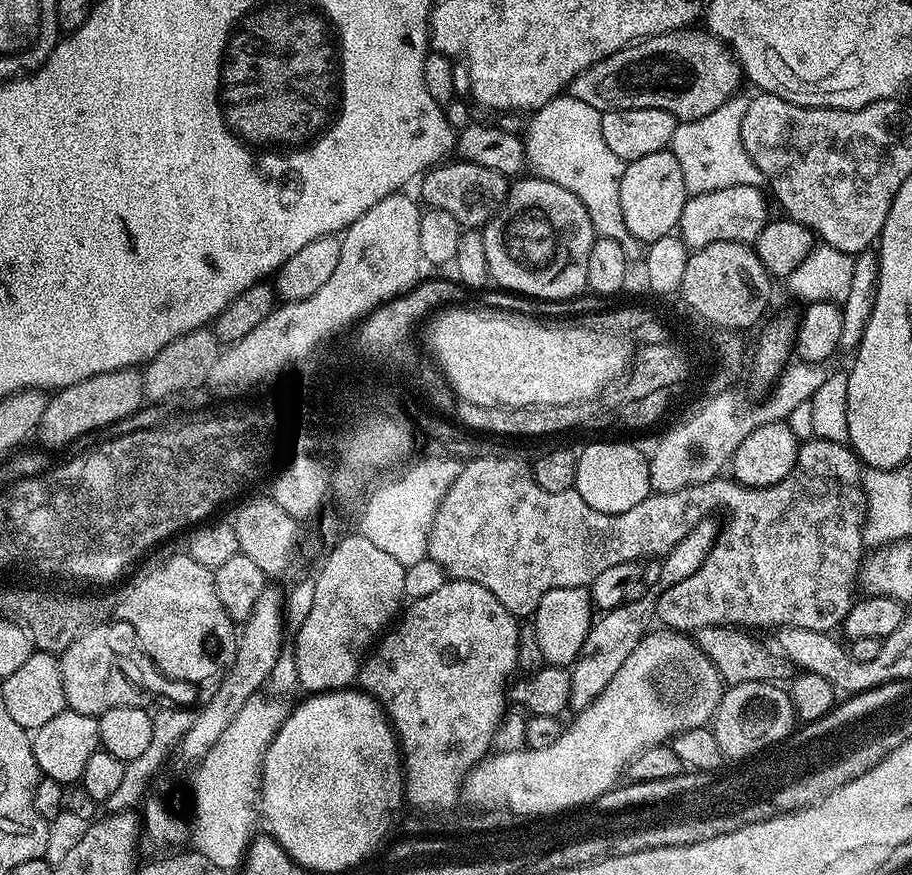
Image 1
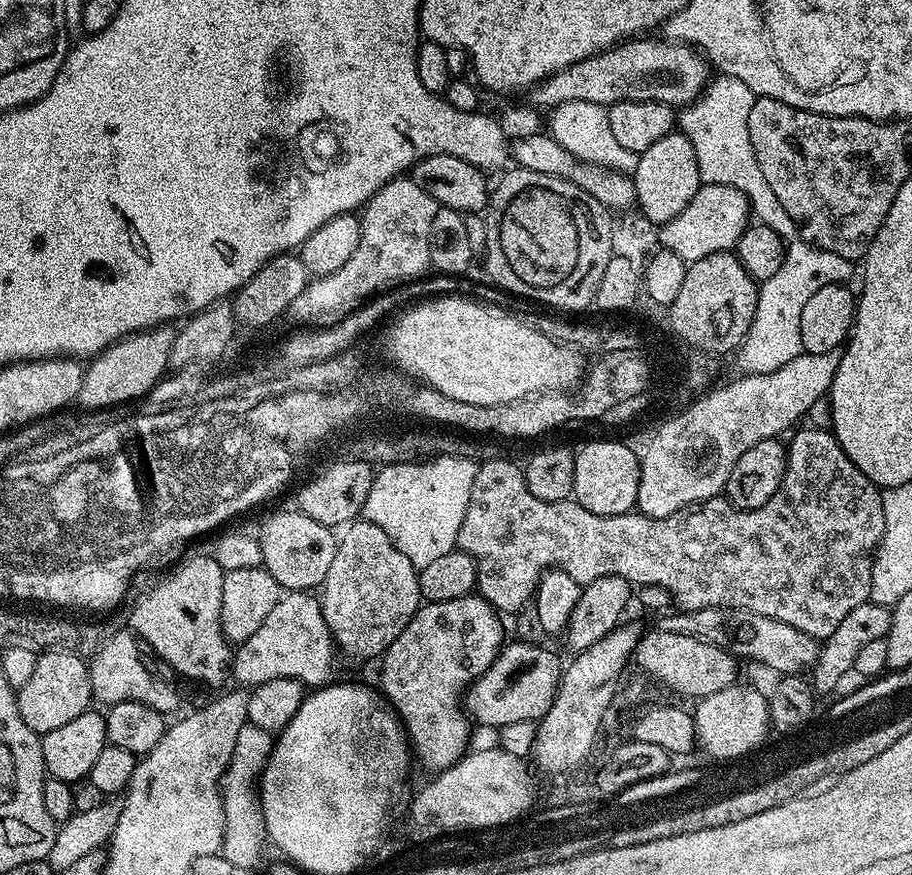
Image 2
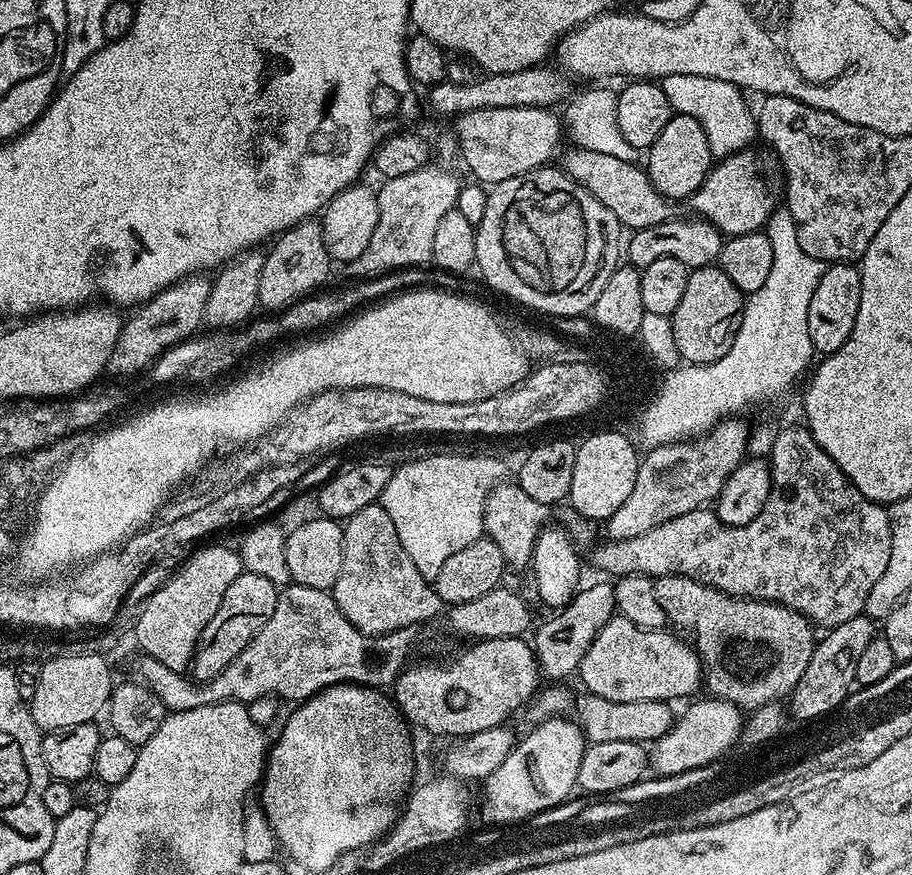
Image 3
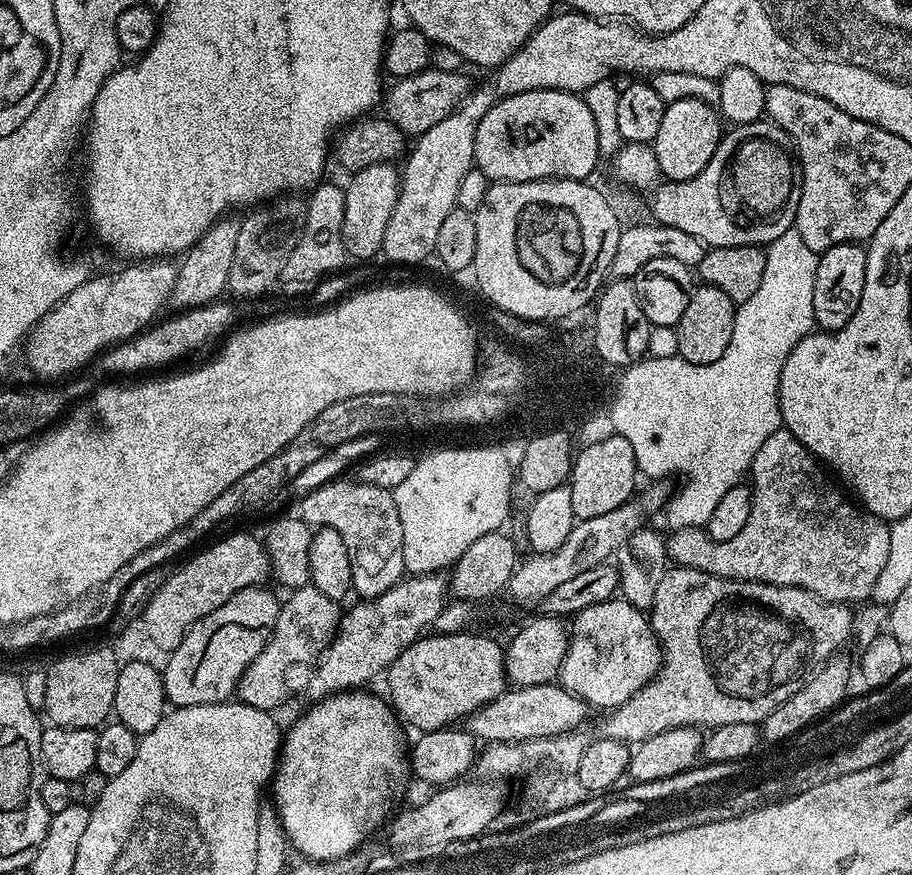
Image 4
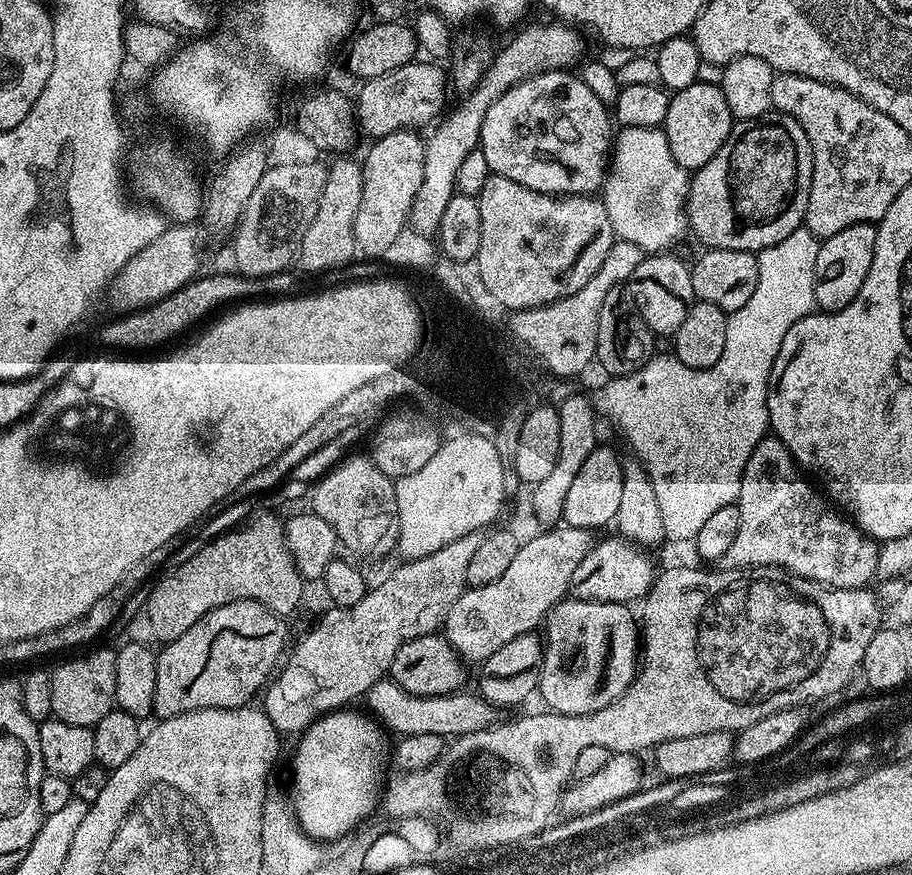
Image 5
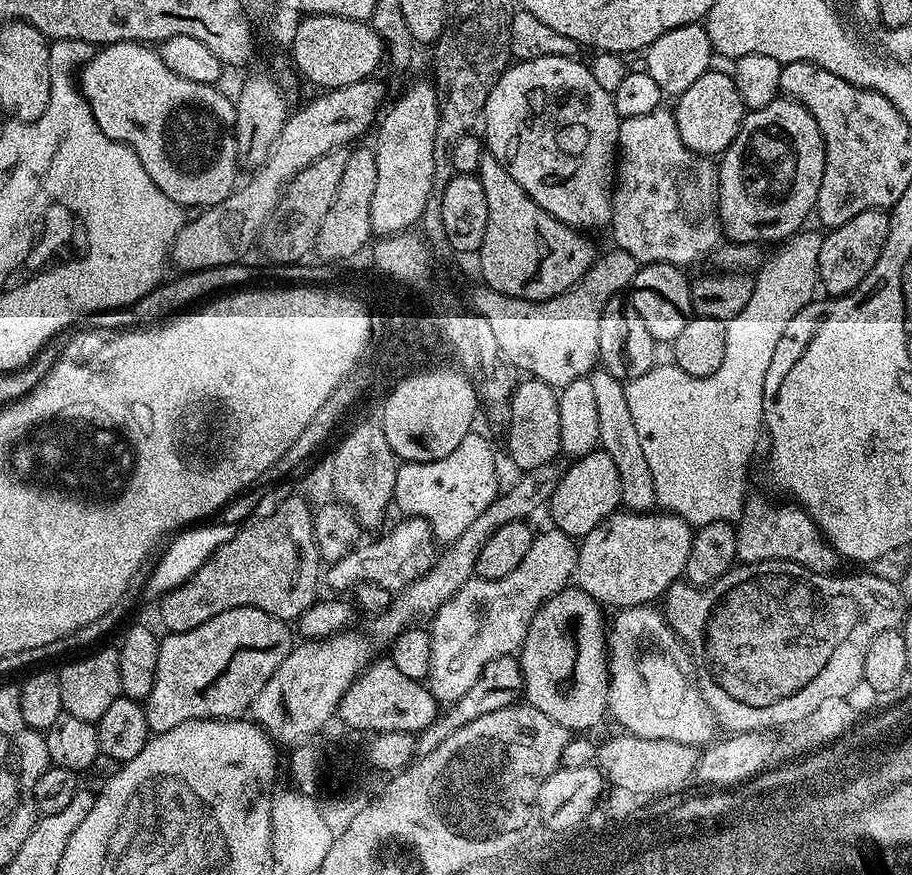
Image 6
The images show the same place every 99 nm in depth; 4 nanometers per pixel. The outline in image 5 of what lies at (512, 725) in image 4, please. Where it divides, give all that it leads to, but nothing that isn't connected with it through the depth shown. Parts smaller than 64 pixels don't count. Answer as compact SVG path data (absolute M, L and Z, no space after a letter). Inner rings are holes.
M391 678L379 680L368 691L367 711L379 720L385 729L393 728L400 736L414 734L438 734L442 738L455 738L486 730L497 723L498 709L486 702L475 692L467 690L451 691L446 696L415 696L408 693Z

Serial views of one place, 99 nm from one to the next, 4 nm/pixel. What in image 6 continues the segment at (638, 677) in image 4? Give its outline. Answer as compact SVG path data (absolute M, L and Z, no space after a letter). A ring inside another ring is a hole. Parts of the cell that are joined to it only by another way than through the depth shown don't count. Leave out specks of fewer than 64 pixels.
M579 586L566 587L540 605L530 622L528 633L523 644L520 645L518 653L520 669L524 675L522 692L526 697L527 703L533 704L538 710L542 710L542 714L546 714L546 718L554 718L554 722L558 722L558 726L568 729L569 733L572 734L587 733L589 731L587 728L594 727L608 712L608 641L606 639L606 616L604 620L604 616L600 612L603 612L601 605L597 604L594 598L590 598L590 594L583 592Z

